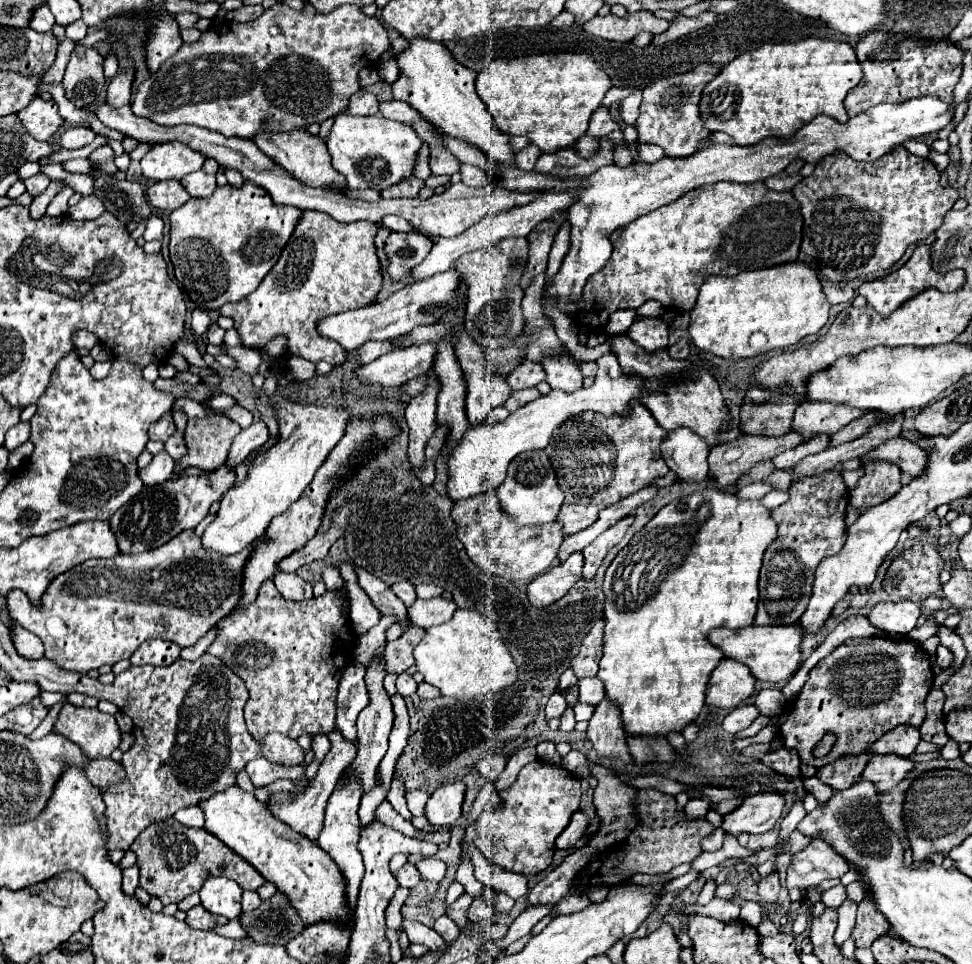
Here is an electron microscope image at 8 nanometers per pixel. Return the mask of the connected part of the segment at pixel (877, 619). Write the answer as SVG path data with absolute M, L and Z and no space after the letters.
M912 600L882 602L872 608L872 612L868 614L868 620L884 632L908 634L912 628L916 628L920 614L922 614L920 604Z

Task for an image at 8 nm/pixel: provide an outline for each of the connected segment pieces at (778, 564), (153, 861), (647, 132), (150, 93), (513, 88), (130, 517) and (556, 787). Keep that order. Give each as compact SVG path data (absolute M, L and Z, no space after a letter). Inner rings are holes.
M838 470L824 472L820 476L804 478L790 486L790 500L772 510L778 522L780 538L764 556L760 570L760 602L754 624L774 624L790 626L800 620L812 594L812 580L816 564L822 558L832 556L844 548L846 540L846 484Z
M174 818L154 822L144 828L128 850L136 854L140 888L144 888L150 896L160 898L162 904L178 904L188 894L200 892L202 884L212 876L226 876L242 890L258 890L264 884L264 878L246 860L240 860L240 856L216 840L216 836L212 836L208 830L188 828Z
M698 64L694 70L686 74L676 74L664 80L654 80L642 90L642 104L640 104L640 116L636 120L636 130L638 130L638 142L640 144L656 144L664 148L664 154L668 158L686 158L692 156L704 148L710 146L708 138L712 136L712 130L704 126L700 120L700 94L704 86L720 74L720 66L716 64ZM670 92L668 104L660 106L664 94Z
M276 4L268 10L262 12L262 16L258 16L256 20L252 22L222 22L218 26L212 26L208 30L202 32L200 40L198 42L192 42L192 44L182 44L178 48L176 54L172 54L156 72L152 72L136 90L136 98L132 98L132 112L136 116L142 116L142 118L148 118L152 120L154 124L158 126L178 126L178 124L192 124L192 126L200 126L200 128L206 128L206 130L212 130L212 132L218 132L226 138L230 136L236 136L236 138L248 138L252 140L256 134L260 132L290 132L290 130L298 130L298 128L306 128L310 124L320 124L340 112L346 112L346 106L348 106L348 100L350 96L360 90L360 84L358 84L358 72L366 66L376 66L380 56L390 48L390 40L388 40L388 32L386 28L380 24L378 18L368 18L366 14L362 14L362 10L358 6L338 6L336 10L328 12L328 14L320 14L314 10L312 4L304 4L302 10L292 10L288 8L286 4ZM168 96L190 96L192 100L186 102L186 104L180 104L176 106L176 100L170 104L174 106L168 106Z
M588 52L496 58L476 76L476 92L484 100L494 126L510 136L528 136L546 154L566 148L586 134L592 112L610 88L608 74Z
M220 466L214 472L206 472L204 476L180 476L170 478L156 486L142 488L128 504L116 510L108 518L110 528L116 536L118 548L122 554L138 554L146 550L154 550L166 542L170 542L174 536L178 536L182 530L196 528L198 522L208 514L208 508L212 502L220 500L228 488L234 482L234 472L226 466Z
M534 760L520 770L516 782L508 790L502 790L498 794L500 794L500 804L496 802L496 804L486 806L486 810L476 820L476 828L478 828L478 834L474 838L476 846L484 852L484 856L492 864L496 864L504 870L524 874L524 876L532 876L532 874L546 870L552 864L552 856L556 850L554 842L556 842L558 834L568 826L572 812L580 808L580 780L578 780L578 776L572 776L562 766L556 766L556 764L550 764L544 760Z

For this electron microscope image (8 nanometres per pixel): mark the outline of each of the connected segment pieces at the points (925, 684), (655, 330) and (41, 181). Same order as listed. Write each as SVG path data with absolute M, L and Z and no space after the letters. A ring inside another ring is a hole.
M854 638L846 640L842 646L838 646L832 654L828 654L824 660L820 660L812 672L808 682L804 684L802 692L796 696L796 700L790 704L790 714L786 722L780 726L780 736L786 744L786 748L794 748L800 754L800 760L806 764L812 764L816 768L828 764L828 760L836 760L846 754L860 754L872 740L878 740L884 732L892 730L898 724L910 724L910 726L920 726L926 716L924 700L932 688L932 664L928 660L928 654L924 648L916 642L896 642L890 638ZM826 732L836 734L836 744L832 750L816 758L814 756L814 746L822 740Z
M640 318L628 328L628 338L648 352L668 346L668 324L660 318Z
M38 172L36 176L26 178L24 184L26 184L26 192L28 192L30 196L38 196L38 194L42 194L42 192L46 190L46 186L50 184L50 180L48 180L48 176L44 176L42 172Z

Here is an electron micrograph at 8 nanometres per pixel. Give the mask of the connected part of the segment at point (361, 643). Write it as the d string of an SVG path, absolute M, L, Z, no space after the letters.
M388 616L381 618L378 625L359 637L354 656L355 660L365 668L370 664L370 659L377 648L386 643L385 631L390 624L394 624L394 618L388 618Z

